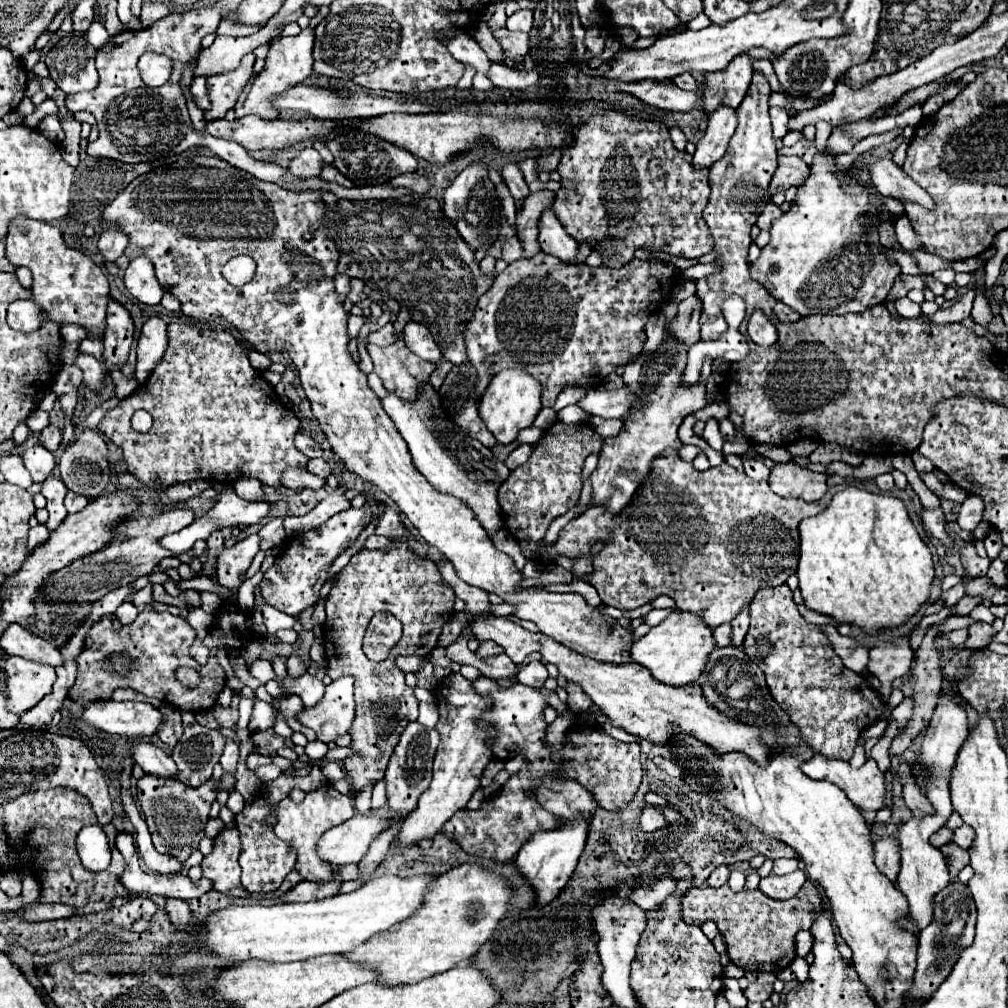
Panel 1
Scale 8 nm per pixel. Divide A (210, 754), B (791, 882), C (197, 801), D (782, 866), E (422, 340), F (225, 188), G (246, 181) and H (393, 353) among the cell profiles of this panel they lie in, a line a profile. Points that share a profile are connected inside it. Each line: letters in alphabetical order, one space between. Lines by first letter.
A
B
C
D
E
F G
H

